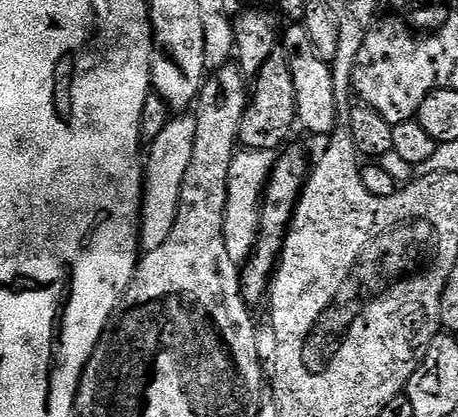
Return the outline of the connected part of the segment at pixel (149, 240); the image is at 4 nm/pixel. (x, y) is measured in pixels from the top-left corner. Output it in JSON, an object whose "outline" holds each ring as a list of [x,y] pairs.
{"outline":[[[182,114],[173,117],[168,126],[160,132],[160,136],[156,136],[156,140],[149,143],[150,158],[148,154],[144,162],[142,216],[138,227],[140,246],[143,251],[160,248],[160,244],[164,244],[164,240],[168,240],[168,236],[172,232],[172,224],[176,220],[178,205],[180,205],[180,184],[184,184],[184,172],[188,172],[188,163],[192,160],[192,146],[195,141],[196,128],[194,117],[190,114]]]}

